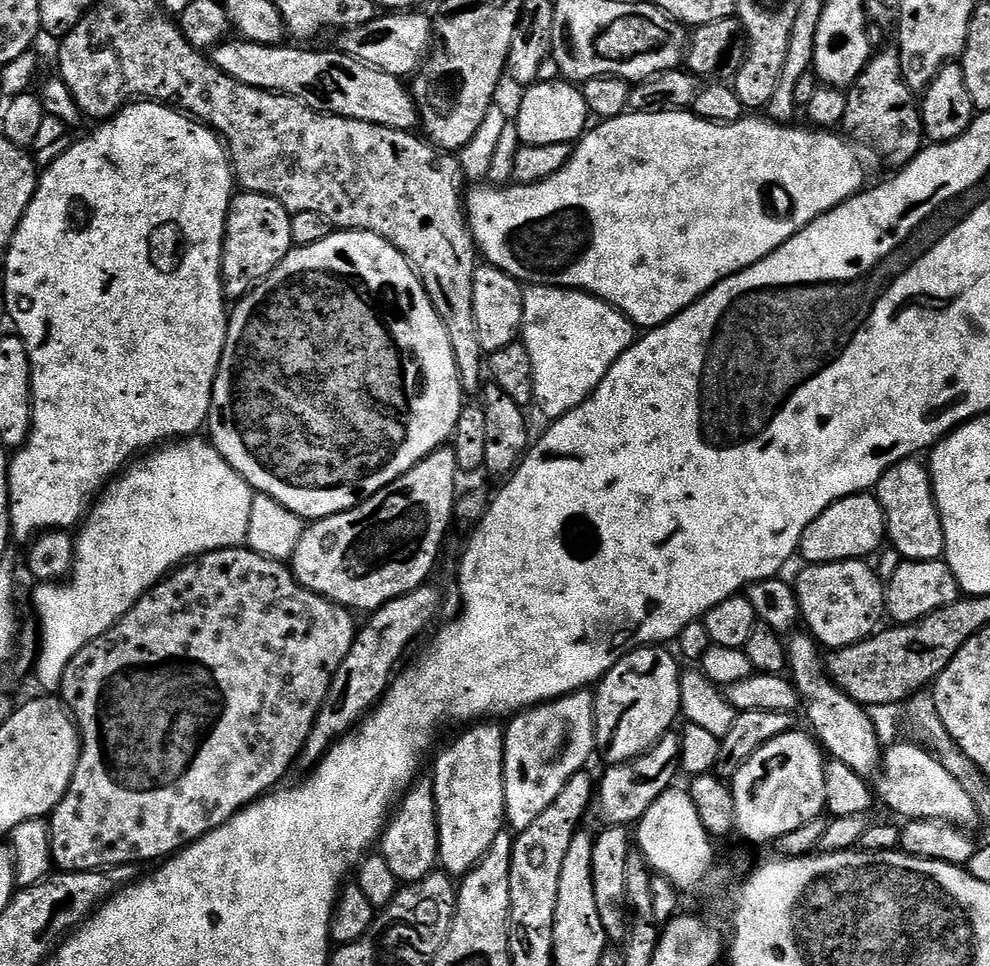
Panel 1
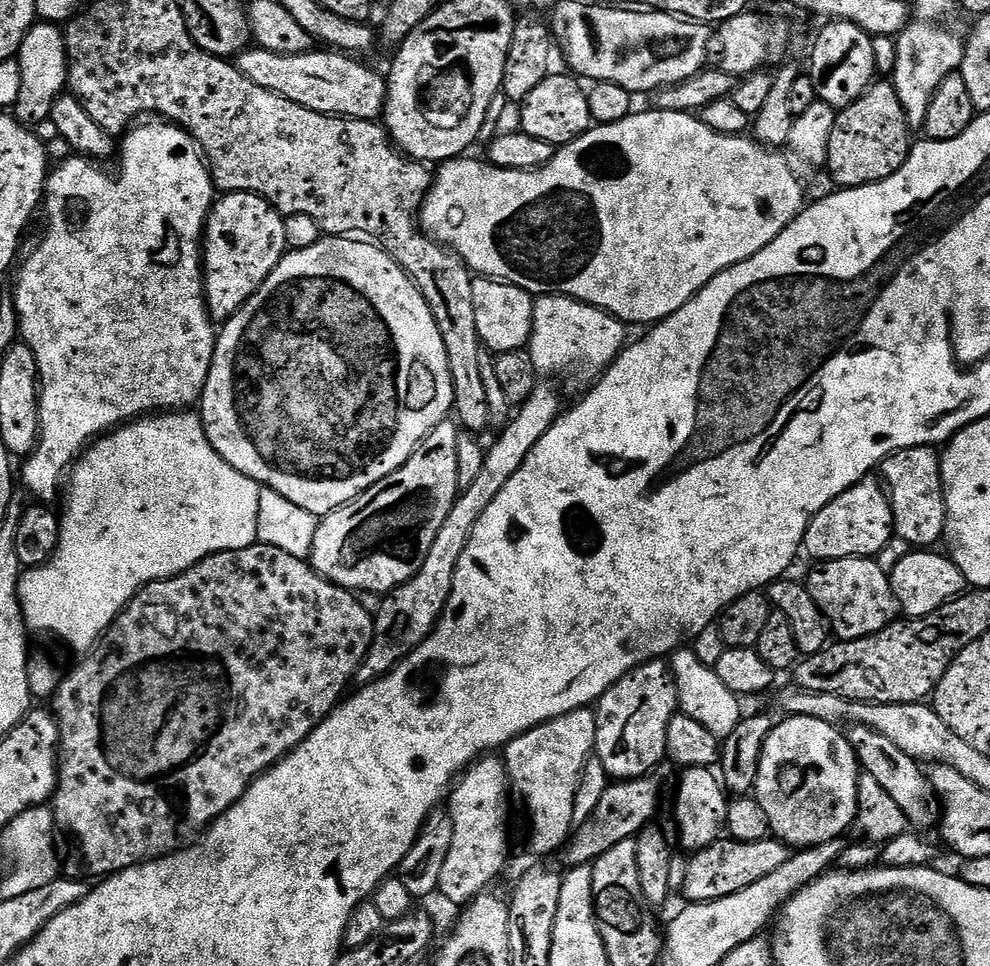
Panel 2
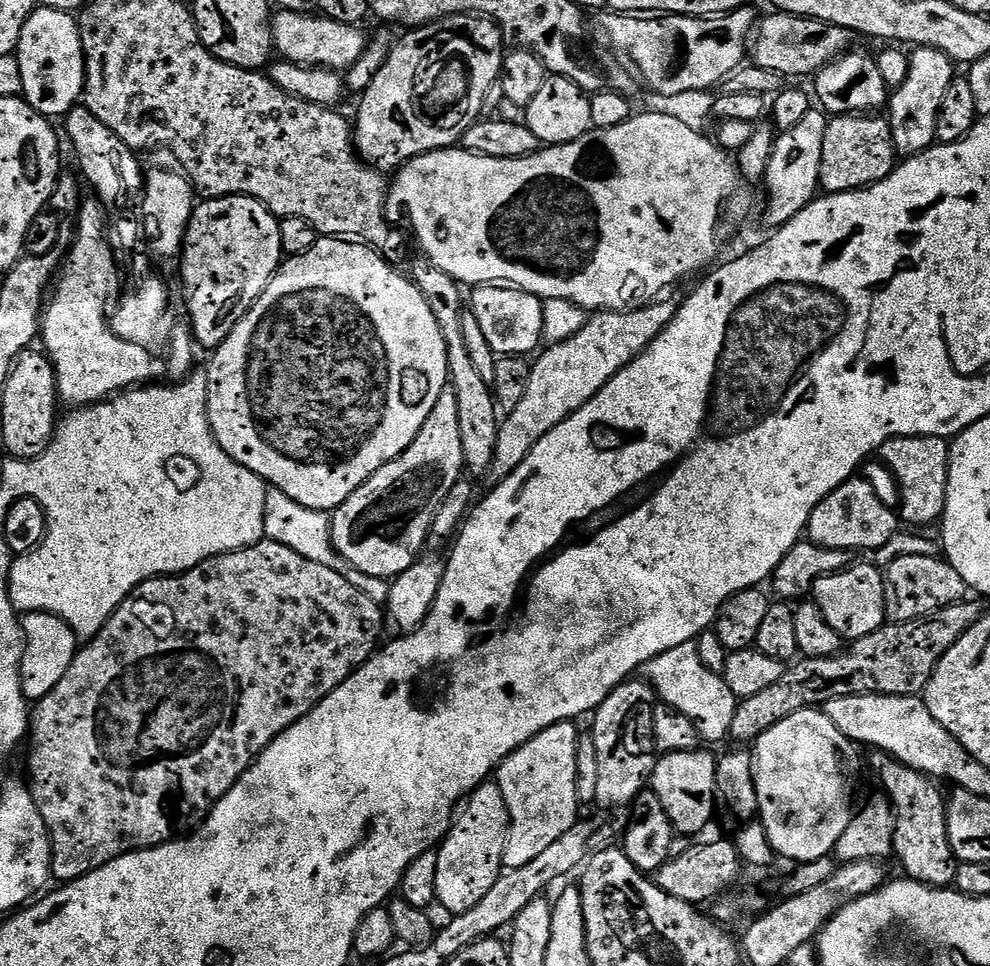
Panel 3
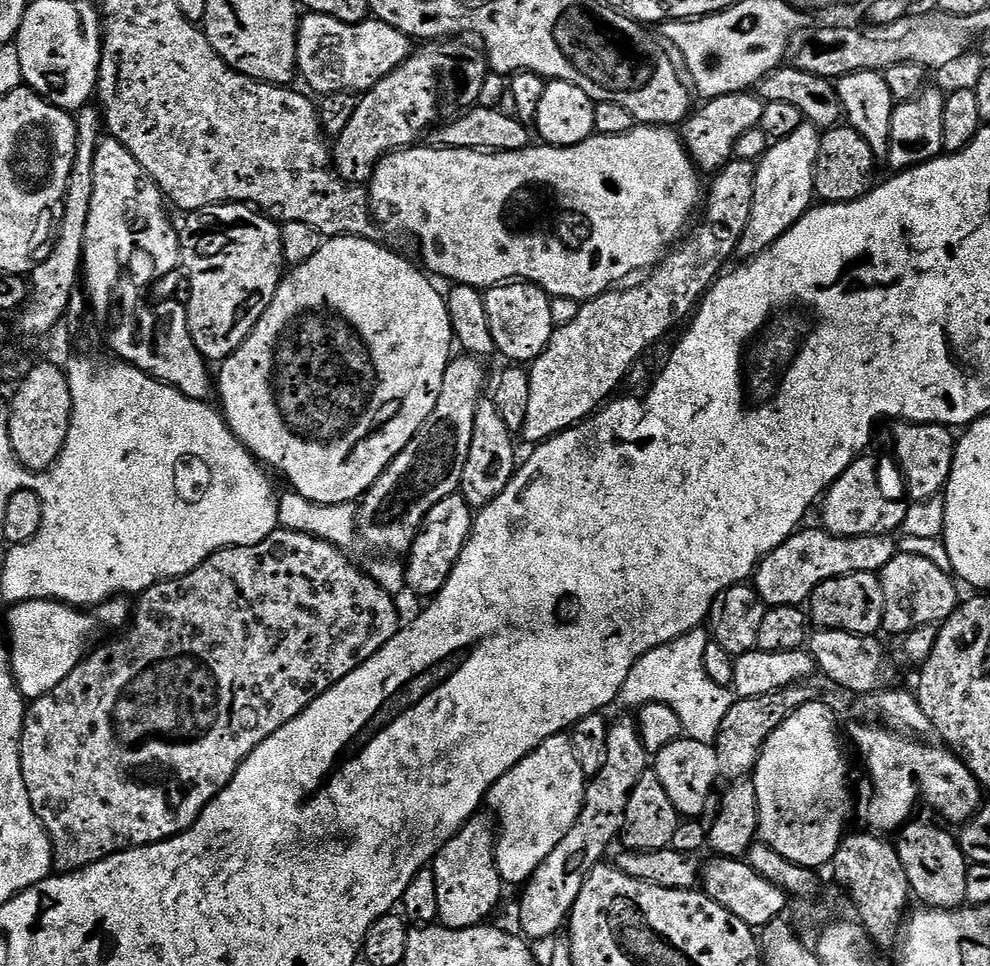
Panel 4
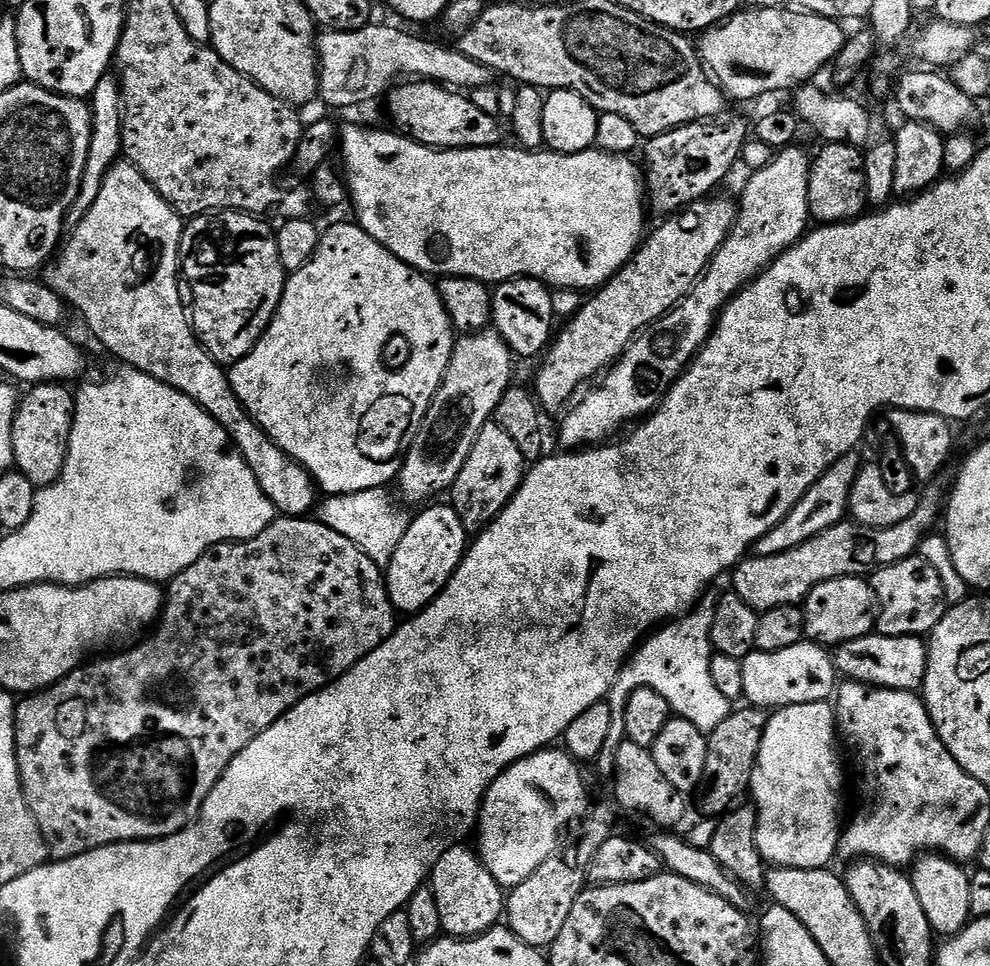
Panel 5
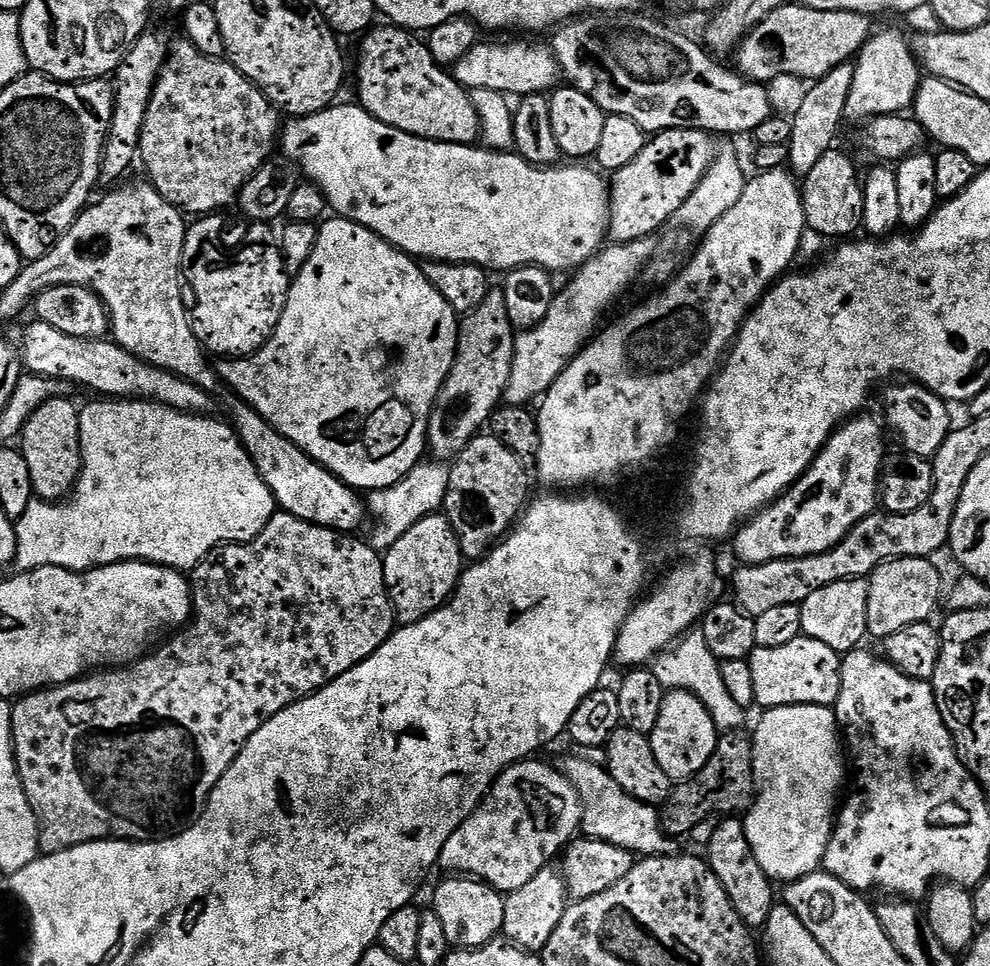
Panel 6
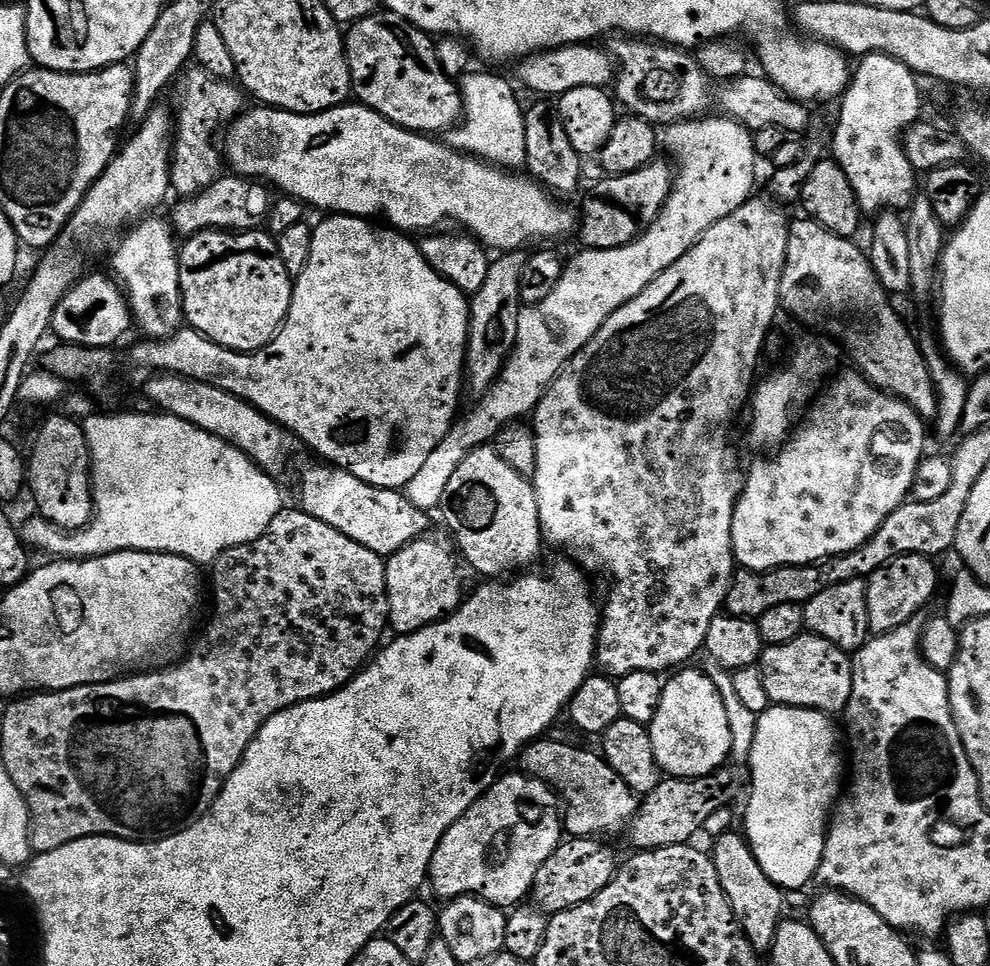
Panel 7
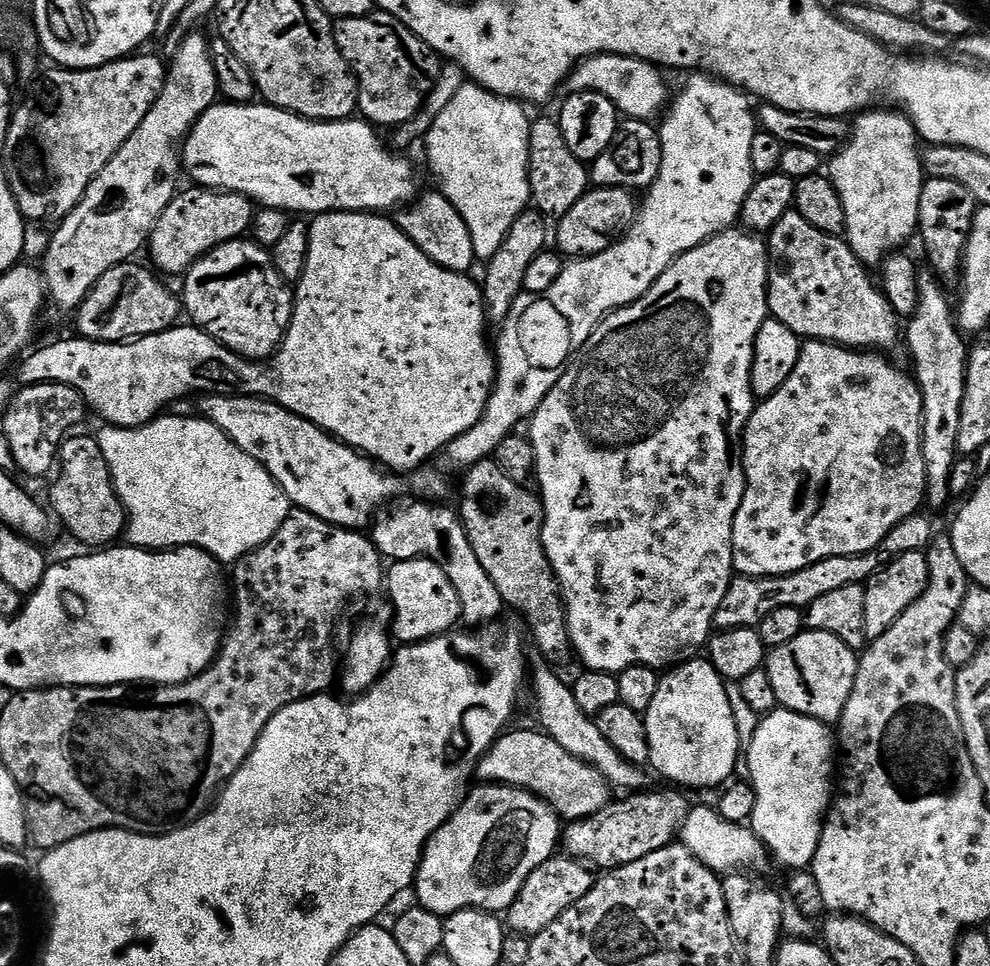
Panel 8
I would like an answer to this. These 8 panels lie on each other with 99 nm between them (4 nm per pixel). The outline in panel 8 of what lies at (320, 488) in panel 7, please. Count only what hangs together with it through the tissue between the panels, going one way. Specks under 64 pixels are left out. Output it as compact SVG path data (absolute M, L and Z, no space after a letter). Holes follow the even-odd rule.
M435 503L404 504L396 508L392 516L384 516L370 531L370 539L376 545L385 561L410 560L423 558L432 561L447 580L454 586L460 599L460 615L468 626L484 626L489 622L501 619L500 611L506 605L502 594L490 582L490 574L482 570L482 562L474 555L474 546L470 546L470 538L466 538L457 513L448 508L435 508Z

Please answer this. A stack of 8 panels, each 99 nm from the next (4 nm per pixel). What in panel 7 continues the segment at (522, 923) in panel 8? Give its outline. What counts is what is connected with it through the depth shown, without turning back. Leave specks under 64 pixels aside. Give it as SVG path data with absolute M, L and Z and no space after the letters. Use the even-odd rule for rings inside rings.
M568 838L558 845L554 854L542 862L532 883L530 893L535 907L545 914L555 914L570 910L582 902L592 900L594 894L606 890L606 886L616 877L618 859L601 841L596 838Z

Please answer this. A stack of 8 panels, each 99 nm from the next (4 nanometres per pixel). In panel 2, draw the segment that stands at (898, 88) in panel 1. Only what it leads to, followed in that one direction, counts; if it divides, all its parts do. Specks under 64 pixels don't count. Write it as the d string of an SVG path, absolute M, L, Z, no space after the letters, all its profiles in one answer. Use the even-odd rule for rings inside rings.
M877 79L850 106L839 109L834 122L834 130L830 130L830 146L828 147L828 163L826 171L832 175L837 189L857 188L874 182L882 182L890 178L906 162L912 152L914 143L913 129L908 127L906 110L902 110L902 102L898 102L896 87L887 79Z

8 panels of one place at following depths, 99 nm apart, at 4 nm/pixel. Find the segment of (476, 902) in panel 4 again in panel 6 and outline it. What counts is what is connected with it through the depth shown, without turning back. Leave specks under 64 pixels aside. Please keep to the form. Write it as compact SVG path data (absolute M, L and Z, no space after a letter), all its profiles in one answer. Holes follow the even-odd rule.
M444 878L432 896L431 911L438 914L446 929L446 938L453 949L481 948L493 943L503 933L504 896L483 880L475 878Z

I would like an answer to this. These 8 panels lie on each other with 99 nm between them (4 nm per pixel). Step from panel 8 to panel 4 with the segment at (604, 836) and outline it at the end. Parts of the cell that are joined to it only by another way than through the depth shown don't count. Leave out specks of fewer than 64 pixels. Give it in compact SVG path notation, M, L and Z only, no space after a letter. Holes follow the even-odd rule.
M801 682L786 686L782 690L774 690L770 694L736 698L728 709L726 718L722 719L714 743L720 776L728 782L751 777L756 770L760 749L772 732L786 722L795 708L806 706L807 703L815 701L817 696L812 682Z

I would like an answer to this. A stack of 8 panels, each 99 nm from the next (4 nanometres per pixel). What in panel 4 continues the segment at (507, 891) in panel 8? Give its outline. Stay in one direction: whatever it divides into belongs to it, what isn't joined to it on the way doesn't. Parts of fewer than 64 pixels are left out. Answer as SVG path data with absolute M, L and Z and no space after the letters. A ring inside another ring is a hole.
M568 734L551 736L546 738L527 756L522 758L498 782L494 782L491 792L486 800L494 813L495 823L498 825L496 833L496 869L501 881L505 885L517 884L523 886L528 879L542 866L542 862L562 842L562 838L572 829L578 814L584 805L584 789L586 787L586 777L582 766L578 766L578 758L574 754L572 737Z

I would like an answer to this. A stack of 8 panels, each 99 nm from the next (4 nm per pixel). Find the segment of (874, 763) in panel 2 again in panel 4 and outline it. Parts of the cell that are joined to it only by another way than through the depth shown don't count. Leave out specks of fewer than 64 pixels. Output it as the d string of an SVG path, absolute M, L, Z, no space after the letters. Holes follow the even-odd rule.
M913 819L899 829L896 849L902 858L902 866L906 870L906 878L912 887L912 896L921 900L921 905L929 908L963 908L966 904L966 874L970 863L967 856L960 848L960 841L955 835L947 832L947 827L939 828L928 820Z

